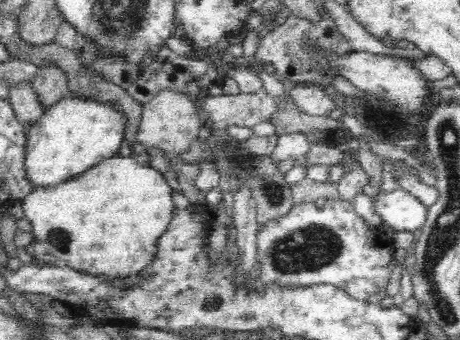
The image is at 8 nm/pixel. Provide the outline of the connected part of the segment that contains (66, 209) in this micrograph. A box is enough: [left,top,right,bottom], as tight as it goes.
[21,151,175,277]

